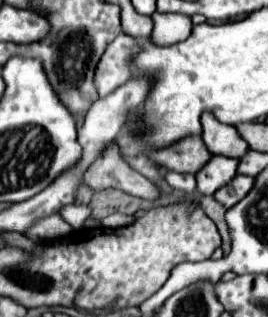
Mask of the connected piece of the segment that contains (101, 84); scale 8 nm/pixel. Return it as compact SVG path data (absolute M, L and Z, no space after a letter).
M126 34L116 36L108 44L94 74L94 86L100 98L108 96L130 80L132 72L128 72L128 56L132 56L132 52L136 52L136 40Z

